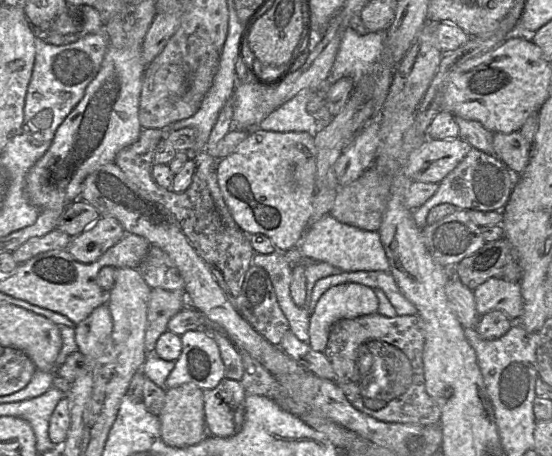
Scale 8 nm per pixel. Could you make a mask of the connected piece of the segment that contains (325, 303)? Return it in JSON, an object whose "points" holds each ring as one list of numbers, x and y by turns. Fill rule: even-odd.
{"points":[[359,283,330,287,319,298,309,322,309,345,323,352,332,326,341,319,376,313,378,298,372,288]]}

